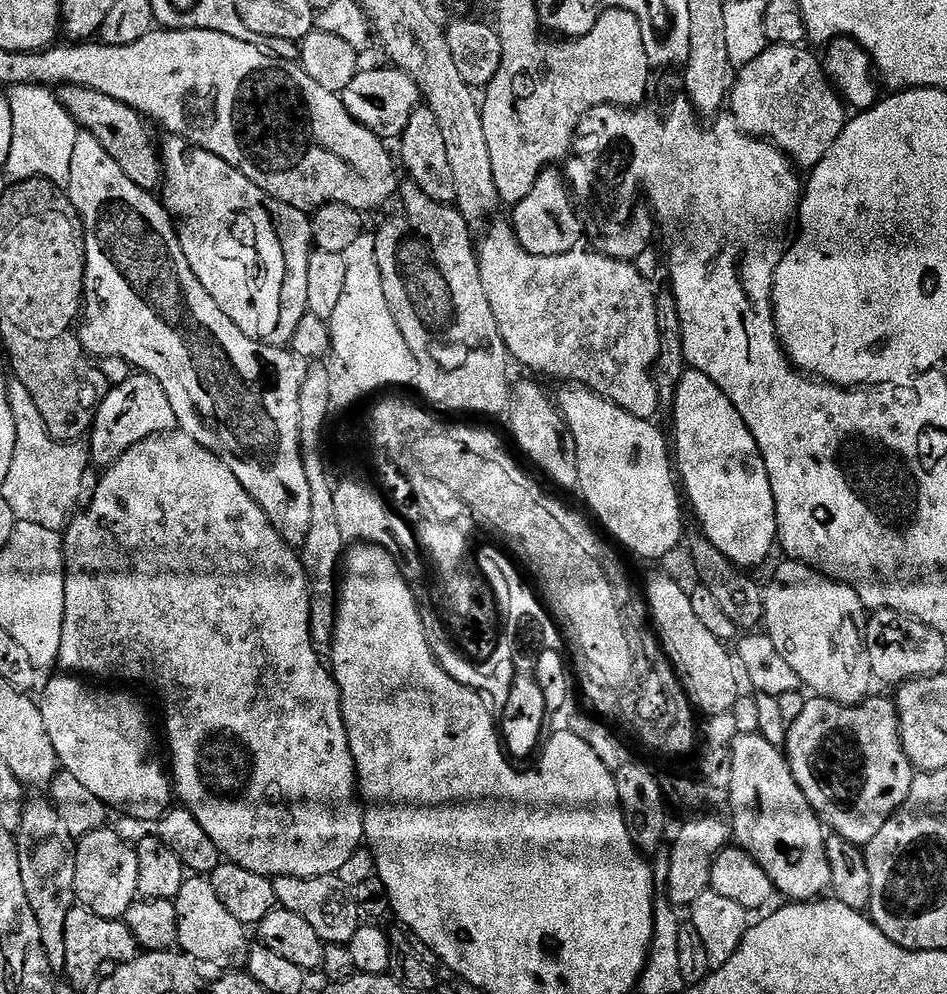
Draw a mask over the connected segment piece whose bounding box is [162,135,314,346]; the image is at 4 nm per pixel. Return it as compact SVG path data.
M169 135L167 139L168 141L165 144L163 141L162 144L162 193L164 192L162 203L173 218L182 224L184 220L185 226L188 227L189 236L186 236L186 247L194 274L198 274L198 282L202 282L202 286L206 286L206 294L210 294L210 298L214 298L214 302L218 302L218 306L222 306L222 314L226 314L226 318L230 318L234 322L234 326L238 326L238 330L242 330L242 334L259 340L262 344L291 345L294 330L298 330L298 322L302 322L302 318L309 312L306 302L306 270L308 269L308 258L314 251L312 222L309 215L266 194L266 190L254 186L254 182L250 182L250 178L246 178L246 174L240 173L238 169L230 166L212 152L208 152L204 148L190 147L188 141L181 136Z

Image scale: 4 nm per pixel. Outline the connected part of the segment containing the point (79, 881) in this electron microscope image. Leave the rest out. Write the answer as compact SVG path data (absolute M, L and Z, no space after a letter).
M105 826L79 837L76 845L76 898L94 914L119 920L127 917L128 908L138 900L138 858L135 847L110 829Z

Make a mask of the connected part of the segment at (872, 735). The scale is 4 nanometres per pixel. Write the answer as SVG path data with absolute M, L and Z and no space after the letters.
M869 695L858 704L839 704L837 700L825 700L823 698L805 699L800 711L795 713L794 719L787 725L786 755L788 765L792 767L794 778L804 792L804 796L808 799L808 805L816 811L817 816L835 835L841 836L841 838L859 846L868 845L874 838L874 834L878 834L878 830L882 830L882 826L886 826L889 818L900 809L902 802L906 802L906 798L910 794L910 786L912 785L912 777L914 775L910 758L905 754L904 746L900 741L900 718L896 713L896 705L889 697L887 700L884 696L876 695Z

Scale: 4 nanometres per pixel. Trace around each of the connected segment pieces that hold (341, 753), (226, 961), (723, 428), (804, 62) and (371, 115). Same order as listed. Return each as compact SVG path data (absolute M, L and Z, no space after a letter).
M182 431L151 436L138 442L107 465L105 472L108 473L95 485L92 505L68 524L63 537L66 606L59 667L72 674L93 672L96 676L104 676L107 672L117 672L128 680L145 680L150 687L156 688L157 694L164 699L164 732L168 735L168 752L172 755L170 772L174 777L175 791L179 799L180 796L184 799L181 800L183 807L202 822L202 830L210 834L225 861L269 878L336 874L365 843L364 814L358 799L356 763L348 741L340 688L329 665L320 661L312 645L312 592L308 589L310 577L304 569L303 559L297 549L274 530L258 502L250 498L223 459Z
M204 874L189 875L182 882L174 901L176 921L178 922L178 944L193 961L205 960L208 964L217 964L220 970L236 970L247 965L250 939L246 926L222 906L218 890L214 890L211 879Z
M695 370L685 371L682 382L678 382L676 397L670 409L676 423L676 444L674 440L674 464L678 469L678 480L683 495L692 503L692 512L700 523L703 539L720 548L732 564L745 570L752 570L777 547L776 503L766 470L766 462L760 453L754 434L746 426L742 414L722 394L722 390L706 374Z
M772 44L762 54L758 54L758 58L743 65L732 86L730 112L745 132L767 138L776 147L784 149L801 169L811 170L818 162L822 162L830 146L834 146L850 116L844 113L845 101L824 73L821 57L806 49L798 44Z
M395 66L388 68L372 68L361 70L346 86L342 93L342 99L346 110L362 126L369 128L375 136L388 142L393 138L399 138L406 130L410 122L410 114L414 114L416 108L421 107L422 93L419 84L416 84L410 74Z

